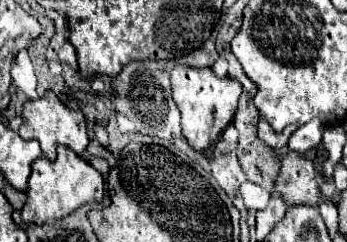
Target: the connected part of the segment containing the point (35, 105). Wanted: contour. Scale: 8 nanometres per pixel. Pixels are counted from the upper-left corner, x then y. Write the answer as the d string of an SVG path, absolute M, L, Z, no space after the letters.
M46 92L38 100L24 102L24 108L22 108L22 126L20 126L18 134L24 140L38 140L40 146L42 146L44 156L50 158L50 160L56 160L58 146L66 146L72 152L76 152L78 156L82 156L86 152L86 146L88 146L88 134L86 134L86 118L84 118L84 114L66 108L58 100L58 96L54 92Z

